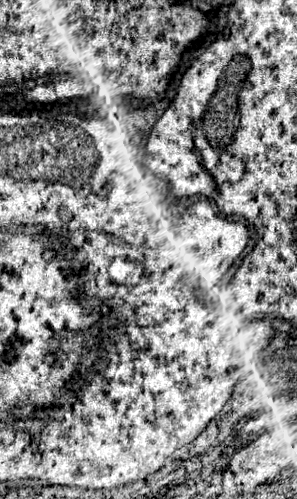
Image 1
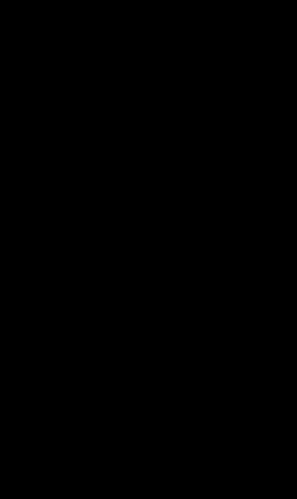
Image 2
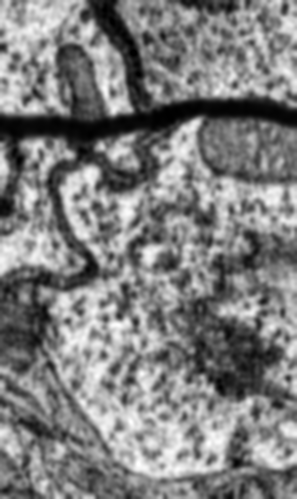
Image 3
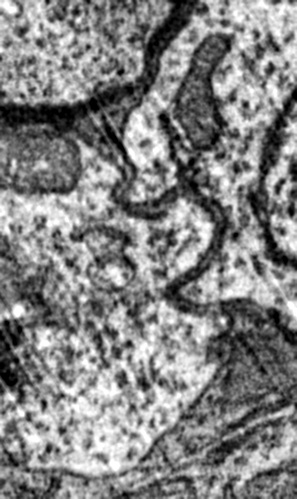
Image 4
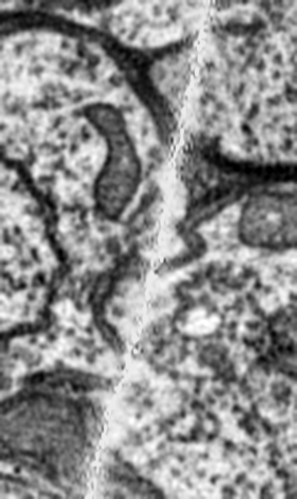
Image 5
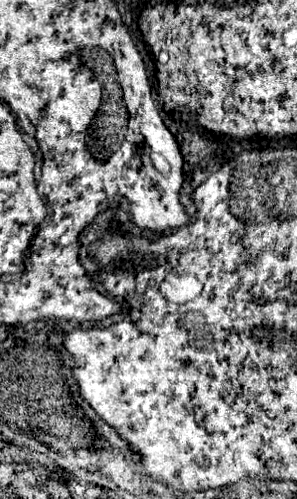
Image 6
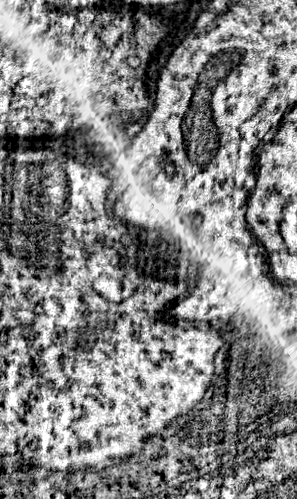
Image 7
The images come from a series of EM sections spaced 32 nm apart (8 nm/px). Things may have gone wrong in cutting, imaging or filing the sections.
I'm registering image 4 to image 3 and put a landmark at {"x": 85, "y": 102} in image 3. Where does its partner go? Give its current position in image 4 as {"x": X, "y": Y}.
{"x": 199, "y": 83}

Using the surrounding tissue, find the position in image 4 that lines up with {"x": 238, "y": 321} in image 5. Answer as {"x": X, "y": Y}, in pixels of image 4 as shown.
{"x": 72, "y": 273}

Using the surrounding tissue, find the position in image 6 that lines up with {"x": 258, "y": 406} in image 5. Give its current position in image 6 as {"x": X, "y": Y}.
{"x": 231, "y": 373}

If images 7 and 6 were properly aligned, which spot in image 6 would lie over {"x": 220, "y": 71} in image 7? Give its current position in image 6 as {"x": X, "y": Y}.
{"x": 98, "y": 66}

